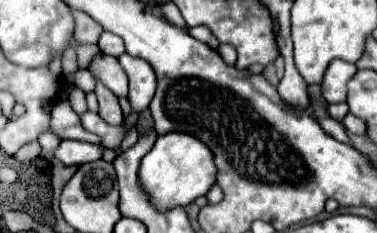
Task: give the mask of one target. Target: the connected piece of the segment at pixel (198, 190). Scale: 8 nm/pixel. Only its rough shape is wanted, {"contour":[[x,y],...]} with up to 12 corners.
{"contour":[[179,132],[157,136],[139,186],[159,212],[215,182],[211,152]]}

